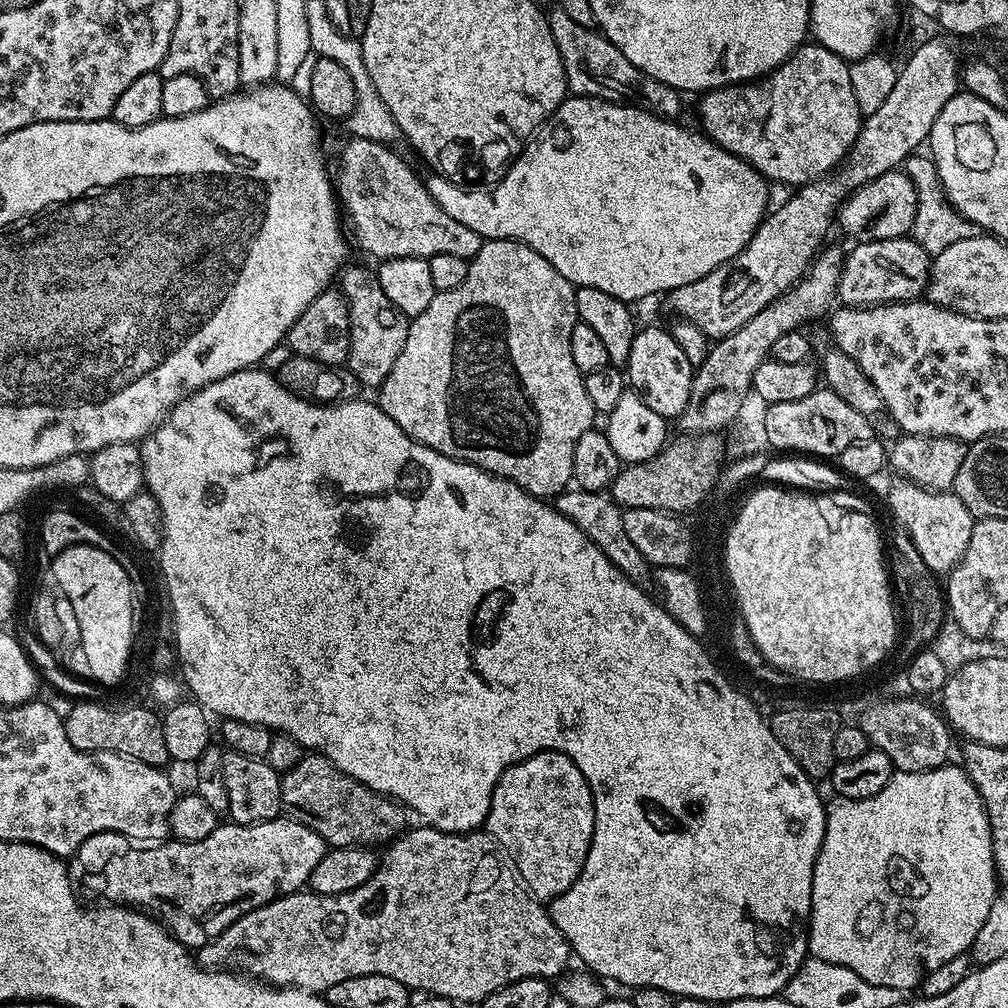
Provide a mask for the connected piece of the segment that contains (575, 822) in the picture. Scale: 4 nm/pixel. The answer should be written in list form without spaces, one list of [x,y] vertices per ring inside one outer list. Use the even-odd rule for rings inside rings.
[[[539,752],[522,763],[512,764],[496,780],[490,810],[485,813],[484,828],[508,857],[521,883],[533,897],[541,902],[556,899],[580,877],[593,841],[594,802],[589,783],[577,764],[564,752]]]

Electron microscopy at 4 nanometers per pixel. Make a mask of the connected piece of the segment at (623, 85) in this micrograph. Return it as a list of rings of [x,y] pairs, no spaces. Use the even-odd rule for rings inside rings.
[[[552,6],[547,9],[546,15],[550,34],[554,34],[554,46],[558,46],[558,54],[562,58],[564,81],[568,83],[569,93],[577,96],[596,96],[600,100],[613,102],[635,101],[635,96],[640,92],[642,73],[632,65],[630,58],[626,58],[626,54],[622,54],[622,50],[618,50],[618,46],[611,44],[604,37],[604,33],[595,27],[578,26],[578,22],[574,22],[574,18],[570,18],[570,14],[566,14],[566,10]]]

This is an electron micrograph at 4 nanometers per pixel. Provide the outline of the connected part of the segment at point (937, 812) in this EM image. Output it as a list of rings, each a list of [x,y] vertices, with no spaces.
[[[945,766],[925,772],[893,771],[890,782],[886,782],[886,786],[882,786],[882,790],[874,794],[874,798],[861,800],[836,798],[833,799],[833,804],[827,805],[826,830],[822,846],[818,850],[818,858],[814,862],[812,879],[812,914],[808,918],[808,951],[811,959],[846,966],[854,970],[858,978],[874,982],[874,986],[894,986],[907,990],[907,988],[919,989],[930,974],[930,970],[938,970],[938,966],[950,962],[950,958],[958,958],[971,949],[972,943],[978,938],[978,930],[982,930],[982,922],[986,922],[986,917],[990,914],[990,906],[994,906],[996,901],[998,877],[988,812],[967,771],[960,766],[952,767]]]

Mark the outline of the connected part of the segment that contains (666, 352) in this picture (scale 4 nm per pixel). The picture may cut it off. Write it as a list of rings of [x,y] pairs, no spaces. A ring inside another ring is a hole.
[[[641,327],[630,346],[626,365],[626,380],[635,391],[654,410],[654,414],[663,416],[672,422],[684,413],[686,402],[690,402],[690,386],[694,375],[694,366],[686,362],[686,354],[674,342],[671,331],[664,328]]]

